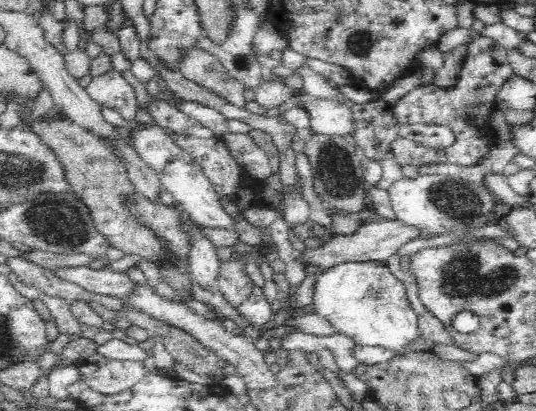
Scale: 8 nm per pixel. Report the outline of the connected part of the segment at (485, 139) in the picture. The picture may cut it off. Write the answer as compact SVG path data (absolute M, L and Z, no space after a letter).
M487 37L475 39L468 45L468 55L462 62L454 85L440 88L424 84L408 91L391 106L398 127L407 128L414 123L446 125L456 133L456 143L450 147L431 148L400 134L391 143L390 149L397 163L400 166L412 165L417 168L429 163L451 163L470 167L484 161L484 157L490 153L492 142L498 140L490 125L492 113L500 107L495 99L500 86L512 75L512 68L507 62L507 51L501 45Z

